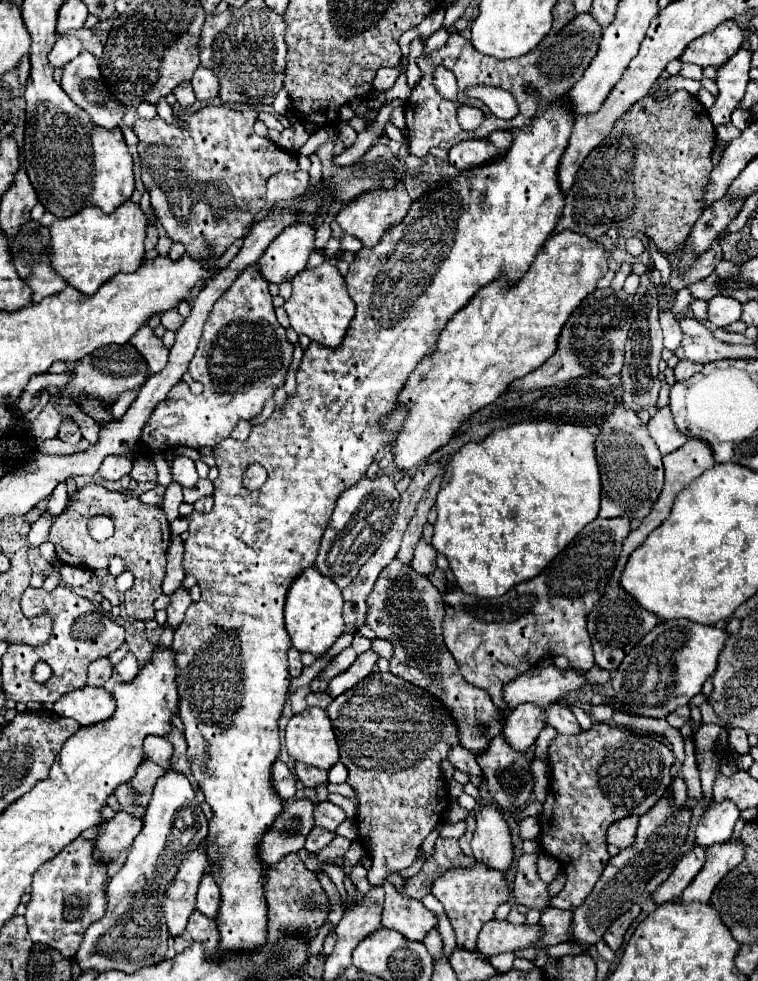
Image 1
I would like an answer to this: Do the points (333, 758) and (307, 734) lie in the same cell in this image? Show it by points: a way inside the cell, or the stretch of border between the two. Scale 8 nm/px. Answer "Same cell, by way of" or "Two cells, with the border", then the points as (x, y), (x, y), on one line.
Same cell, by way of (313, 750)

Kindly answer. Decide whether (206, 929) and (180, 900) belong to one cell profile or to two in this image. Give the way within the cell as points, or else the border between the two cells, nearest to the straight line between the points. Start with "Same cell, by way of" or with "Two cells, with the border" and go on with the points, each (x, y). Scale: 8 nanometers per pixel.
Two cells, with the border (174, 937), (180, 936), (185, 931), (189, 916), (191, 916), (191, 914), (196, 909)

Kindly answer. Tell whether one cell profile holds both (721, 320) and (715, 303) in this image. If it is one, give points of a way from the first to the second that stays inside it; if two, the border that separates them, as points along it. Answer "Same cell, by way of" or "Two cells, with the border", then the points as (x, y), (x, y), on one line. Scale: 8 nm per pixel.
Same cell, by way of (722, 319)

